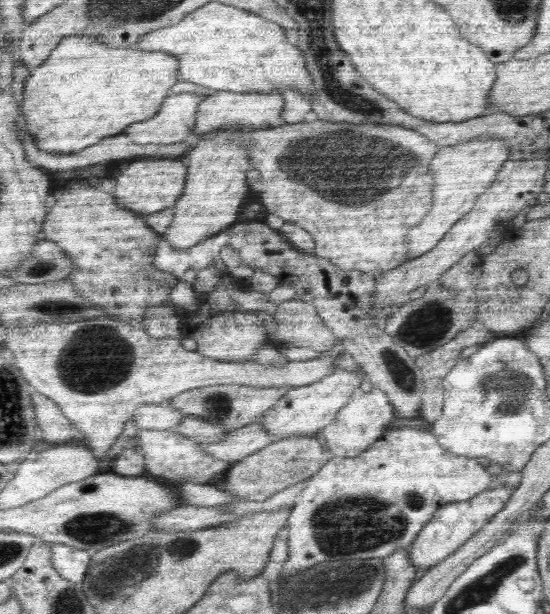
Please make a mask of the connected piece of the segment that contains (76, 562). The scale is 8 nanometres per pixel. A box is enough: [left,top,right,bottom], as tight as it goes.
[49,544,90,585]

